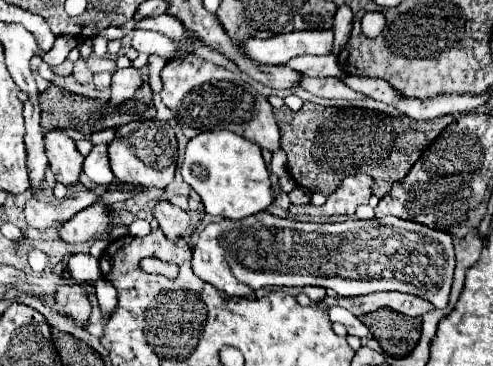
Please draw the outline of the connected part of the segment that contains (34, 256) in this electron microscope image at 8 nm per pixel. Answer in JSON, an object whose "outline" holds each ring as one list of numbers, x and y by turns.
{"outline":[[30,248,28,250,28,264,30,264,30,268,32,270,36,270,36,272,40,272,40,270,44,270,44,268,48,268,48,254,44,254,42,250,36,250,36,248]]}

